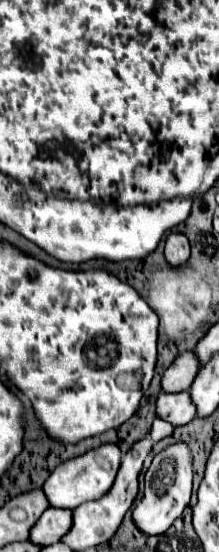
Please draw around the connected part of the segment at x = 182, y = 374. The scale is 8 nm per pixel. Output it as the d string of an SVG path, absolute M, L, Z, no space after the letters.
M187 350L177 356L175 362L165 370L161 386L165 392L181 392L191 388L191 380L195 380L199 372L199 360L195 360L195 352Z

